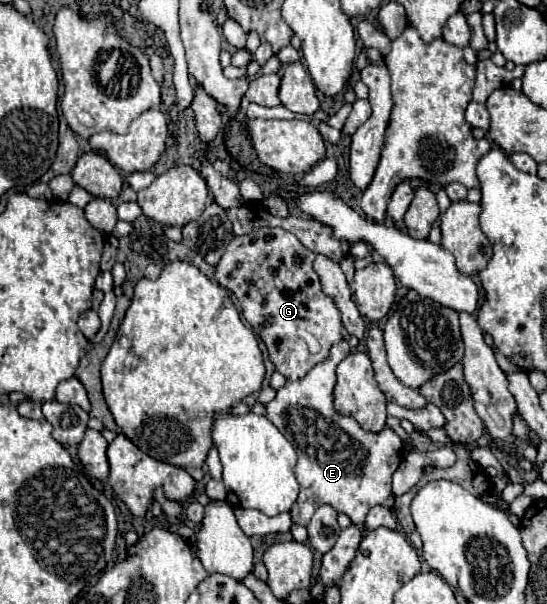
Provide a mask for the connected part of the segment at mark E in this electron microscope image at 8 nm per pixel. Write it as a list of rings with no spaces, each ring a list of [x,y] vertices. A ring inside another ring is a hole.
[[[340,341],[334,347],[330,347],[330,355],[326,361],[314,365],[302,379],[298,381],[288,381],[282,389],[278,389],[274,401],[266,405],[268,413],[266,417],[284,433],[284,437],[292,443],[292,447],[298,453],[298,463],[296,463],[296,481],[300,483],[300,495],[290,509],[292,521],[296,525],[308,525],[312,519],[314,511],[322,505],[328,503],[332,505],[338,513],[344,513],[350,517],[350,521],[364,531],[364,517],[374,505],[390,505],[394,507],[394,493],[392,493],[392,475],[402,463],[402,443],[400,437],[390,429],[384,427],[378,433],[368,433],[360,427],[360,423],[352,415],[342,415],[340,411],[334,409],[332,405],[332,389],[336,385],[336,365],[350,353],[348,341]]]

